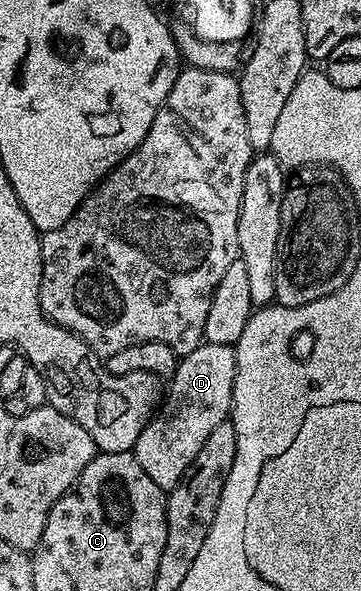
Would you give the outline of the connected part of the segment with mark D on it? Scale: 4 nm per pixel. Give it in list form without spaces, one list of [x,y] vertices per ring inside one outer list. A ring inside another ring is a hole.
[[[207,341],[177,362],[166,383],[166,394],[153,414],[152,420],[142,429],[134,454],[138,465],[146,469],[150,481],[166,493],[180,484],[188,467],[198,457],[198,449],[206,445],[206,437],[232,414],[232,394],[236,376],[236,348]]]

